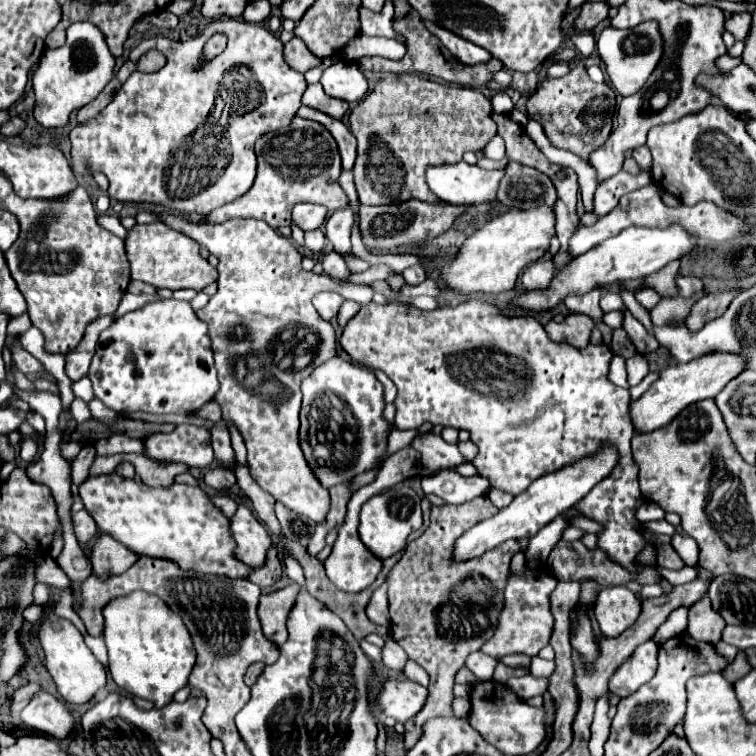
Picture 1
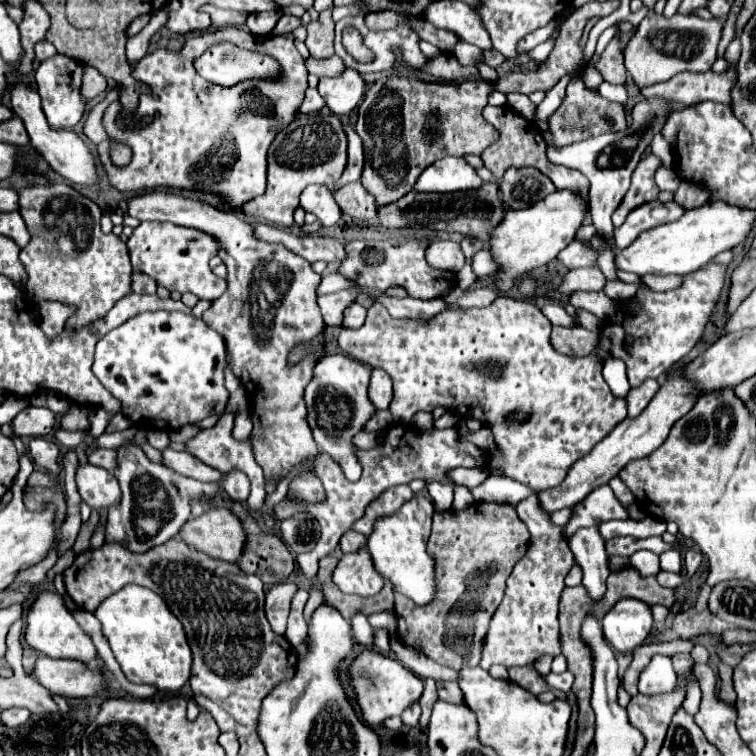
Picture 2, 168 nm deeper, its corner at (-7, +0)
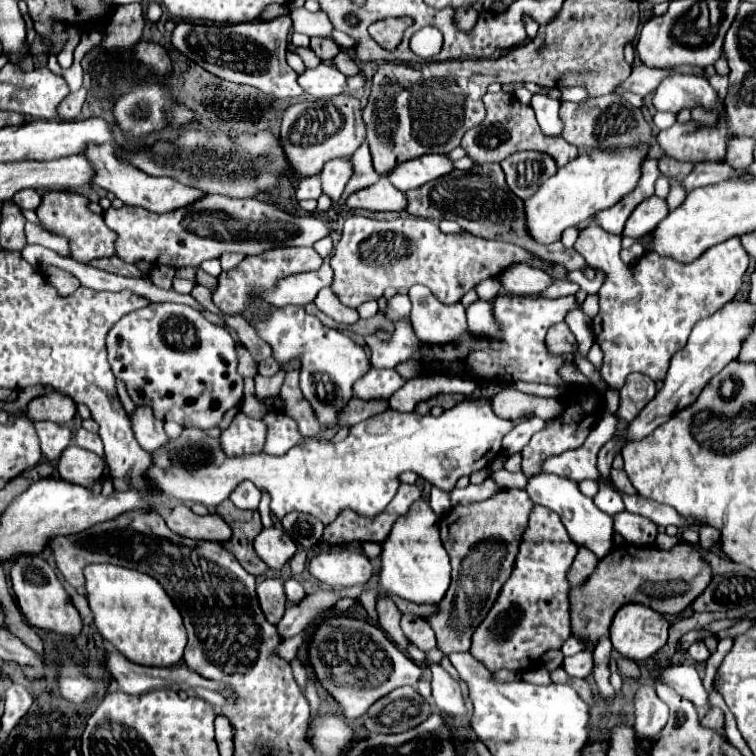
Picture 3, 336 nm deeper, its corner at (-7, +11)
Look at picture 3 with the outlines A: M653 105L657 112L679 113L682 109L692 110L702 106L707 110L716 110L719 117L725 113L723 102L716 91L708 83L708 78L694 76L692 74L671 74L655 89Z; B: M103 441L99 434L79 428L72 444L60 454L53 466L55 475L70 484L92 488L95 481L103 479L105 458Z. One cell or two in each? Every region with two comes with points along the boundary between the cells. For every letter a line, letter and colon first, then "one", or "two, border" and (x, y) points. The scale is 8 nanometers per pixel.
A: one
B: two, border (72, 443), (87, 450), (102, 457)

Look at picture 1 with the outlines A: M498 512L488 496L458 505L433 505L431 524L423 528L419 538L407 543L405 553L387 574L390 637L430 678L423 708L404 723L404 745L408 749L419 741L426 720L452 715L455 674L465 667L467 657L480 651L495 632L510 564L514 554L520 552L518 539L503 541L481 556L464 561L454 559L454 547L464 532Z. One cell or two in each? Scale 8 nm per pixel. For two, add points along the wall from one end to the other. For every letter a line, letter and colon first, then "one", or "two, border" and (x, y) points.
A: one

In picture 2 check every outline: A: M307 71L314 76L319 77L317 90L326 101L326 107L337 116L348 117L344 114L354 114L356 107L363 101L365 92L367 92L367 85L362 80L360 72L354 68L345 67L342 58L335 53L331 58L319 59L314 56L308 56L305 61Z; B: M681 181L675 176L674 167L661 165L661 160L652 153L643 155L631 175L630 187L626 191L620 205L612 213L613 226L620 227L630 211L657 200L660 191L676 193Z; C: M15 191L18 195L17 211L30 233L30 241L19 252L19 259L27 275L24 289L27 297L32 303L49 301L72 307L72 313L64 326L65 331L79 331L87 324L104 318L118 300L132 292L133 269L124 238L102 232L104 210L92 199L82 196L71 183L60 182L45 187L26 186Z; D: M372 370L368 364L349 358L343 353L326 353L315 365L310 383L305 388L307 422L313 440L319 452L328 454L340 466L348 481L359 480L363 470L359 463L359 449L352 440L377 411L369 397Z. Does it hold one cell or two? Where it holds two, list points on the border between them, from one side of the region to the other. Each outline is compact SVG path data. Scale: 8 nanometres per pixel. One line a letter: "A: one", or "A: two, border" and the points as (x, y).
A: two, border (344, 66), (343, 70), (337, 75), (319, 77)
B: two, border (661, 166), (654, 173), (655, 183), (661, 190)
C: one
D: one

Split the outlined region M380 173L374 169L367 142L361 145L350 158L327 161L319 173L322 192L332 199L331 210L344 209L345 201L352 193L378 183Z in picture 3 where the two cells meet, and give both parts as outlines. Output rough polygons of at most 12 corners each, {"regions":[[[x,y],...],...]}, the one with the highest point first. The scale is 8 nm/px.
{"regions":[[[367,142],[349,159],[353,175],[331,210],[344,209],[352,193],[375,185],[374,169]],[[349,158],[327,161],[319,173],[322,192],[338,201],[353,175]]]}

